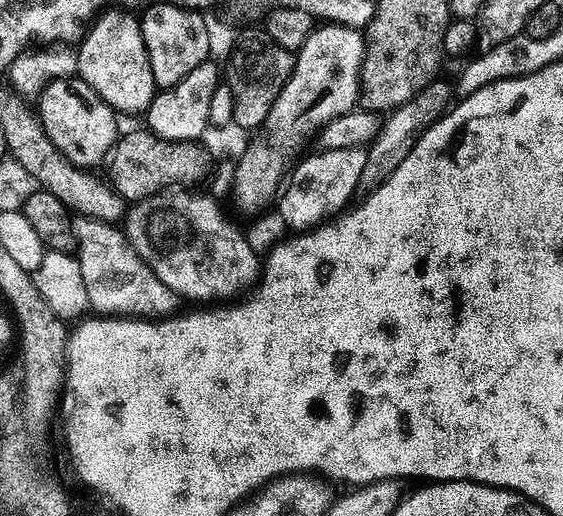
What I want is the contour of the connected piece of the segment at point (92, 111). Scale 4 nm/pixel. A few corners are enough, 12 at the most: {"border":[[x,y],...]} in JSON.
{"border":[[83,79],[36,100],[46,136],[83,169],[105,164],[119,116]]}

